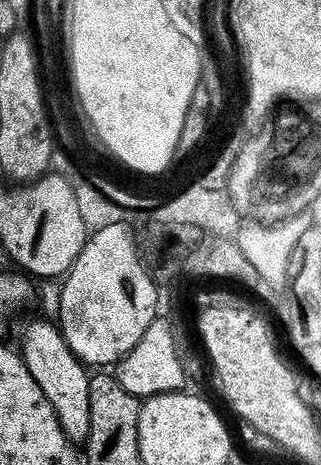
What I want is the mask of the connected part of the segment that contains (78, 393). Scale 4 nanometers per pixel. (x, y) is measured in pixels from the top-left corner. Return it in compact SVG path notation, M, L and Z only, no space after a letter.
M31 321L23 329L23 349L21 356L29 375L37 379L45 399L61 423L61 431L73 443L83 443L91 434L89 419L89 373L82 361L73 355L65 343L58 324L47 321Z

